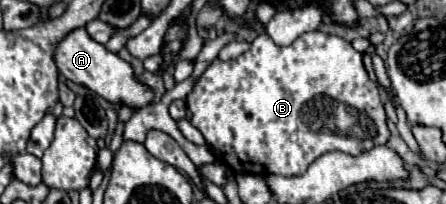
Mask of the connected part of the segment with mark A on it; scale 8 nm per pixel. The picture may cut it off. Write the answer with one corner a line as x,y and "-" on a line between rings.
76,29
64,41
60,41
54,51
54,59
56,59
60,73
66,79
88,87
92,93
104,97
106,101
110,101
114,105
126,105
132,111
140,111
142,107
148,107
154,103
154,91
146,83
138,81
132,65
128,61
120,59
116,53
108,51
106,45
96,43
88,35
86,29

